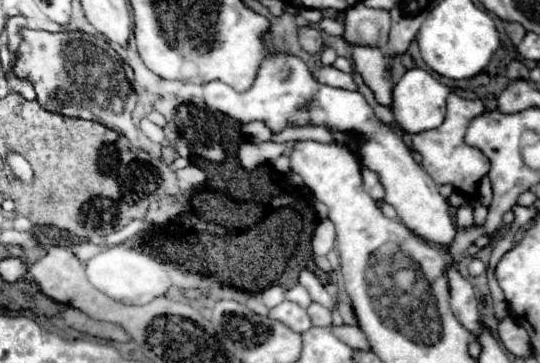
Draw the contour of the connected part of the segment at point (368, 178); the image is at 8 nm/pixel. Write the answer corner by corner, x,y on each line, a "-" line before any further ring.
363,169
363,187
373,199
383,199
383,185
379,183
379,179
373,171

